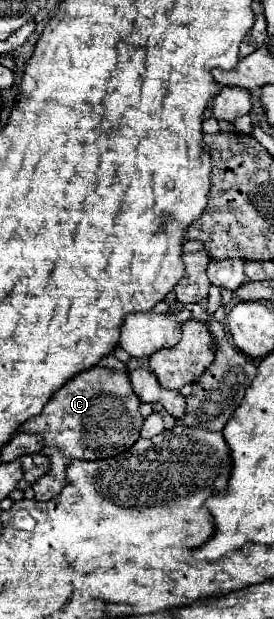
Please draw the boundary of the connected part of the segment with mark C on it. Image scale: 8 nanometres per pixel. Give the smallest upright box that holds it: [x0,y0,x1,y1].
[17,365,143,499]

